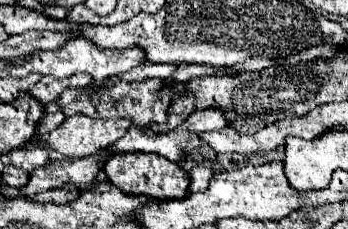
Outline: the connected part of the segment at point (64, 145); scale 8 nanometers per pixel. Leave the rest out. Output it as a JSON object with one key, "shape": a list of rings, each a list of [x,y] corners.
{"shape":[[[76,113],[72,117],[66,117],[62,125],[48,135],[48,145],[66,157],[88,157],[94,155],[98,149],[114,145],[120,137],[124,137],[130,125],[132,125],[130,119],[94,119],[84,113]]]}

